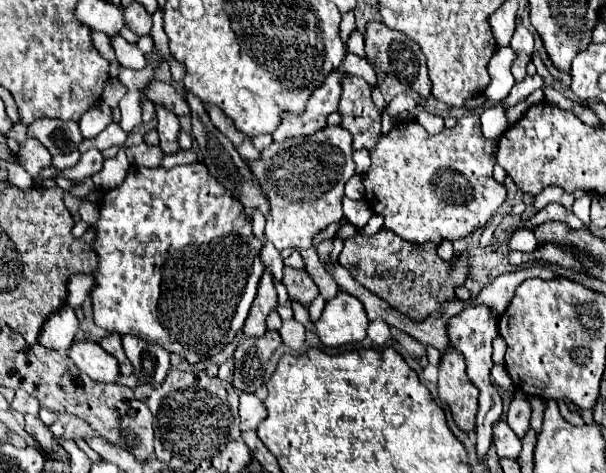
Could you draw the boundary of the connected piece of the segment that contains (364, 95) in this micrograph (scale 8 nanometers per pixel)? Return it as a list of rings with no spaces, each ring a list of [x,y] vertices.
[[[350,76],[342,84],[342,126],[352,134],[354,150],[372,150],[380,138],[380,112],[372,102],[370,92],[372,88],[358,76]]]

